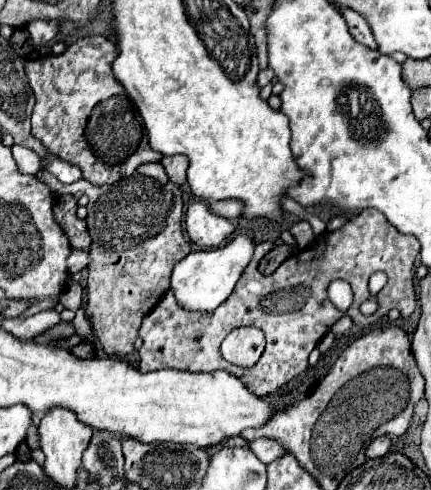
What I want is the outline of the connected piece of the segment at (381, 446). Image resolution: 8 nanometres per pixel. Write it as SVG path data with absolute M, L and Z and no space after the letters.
M379 437L375 439L369 447L367 447L367 459L377 459L377 457L383 457L389 453L389 445L391 445L391 439L389 437Z

